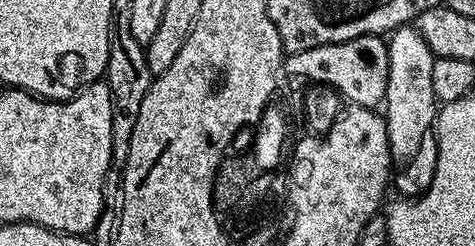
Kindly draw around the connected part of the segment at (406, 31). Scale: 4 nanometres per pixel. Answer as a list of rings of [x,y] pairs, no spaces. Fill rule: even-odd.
[[[411,24],[402,25],[392,30],[386,41],[388,47],[388,82],[386,95],[382,102],[382,116],[388,122],[388,146],[390,151],[396,149],[396,160],[392,162],[392,177],[400,173],[400,165],[408,161],[408,157],[416,157],[416,149],[420,149],[420,137],[424,137],[424,129],[428,129],[428,121],[436,123],[438,102],[434,95],[434,63],[436,57],[426,47],[426,39],[422,39],[419,29]]]

